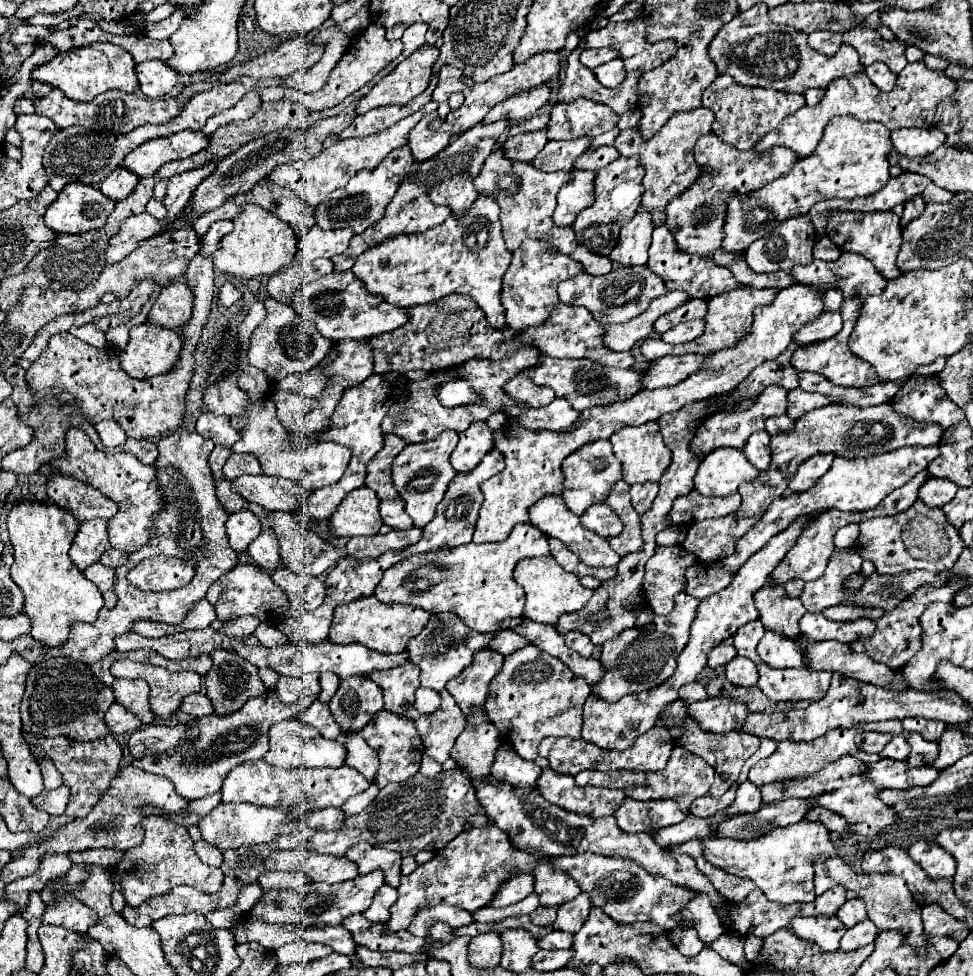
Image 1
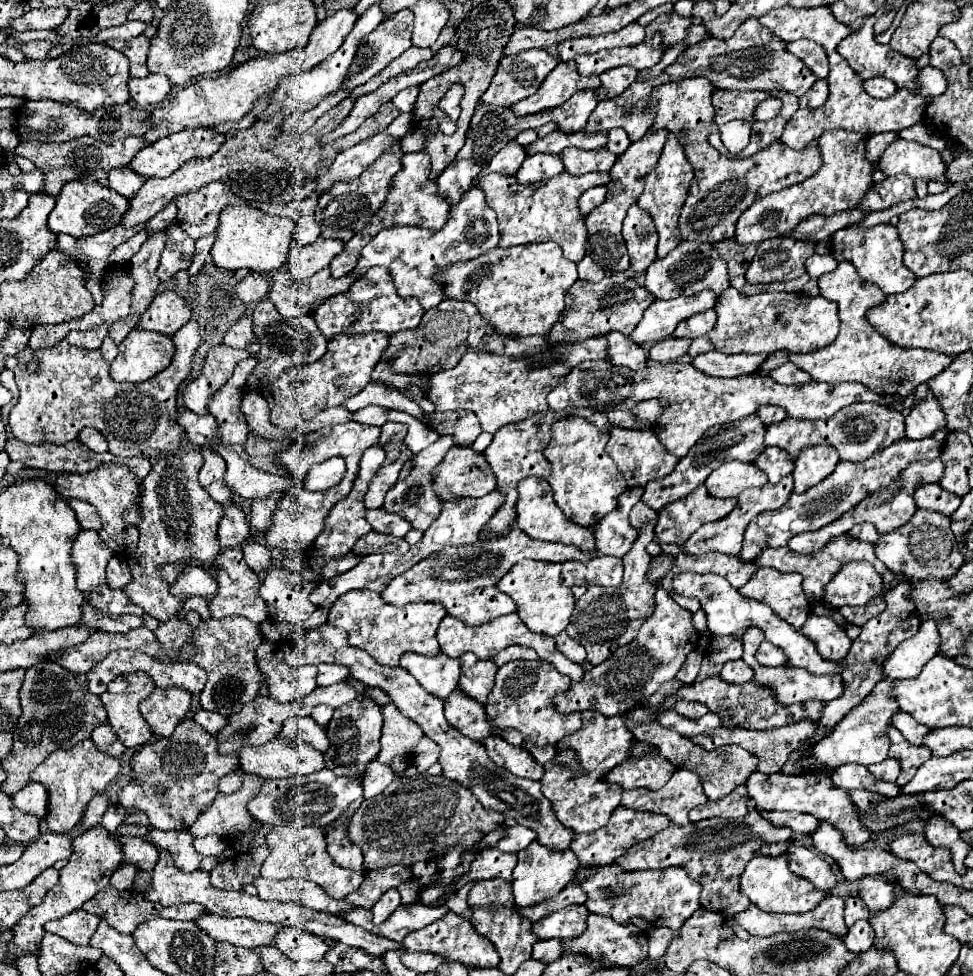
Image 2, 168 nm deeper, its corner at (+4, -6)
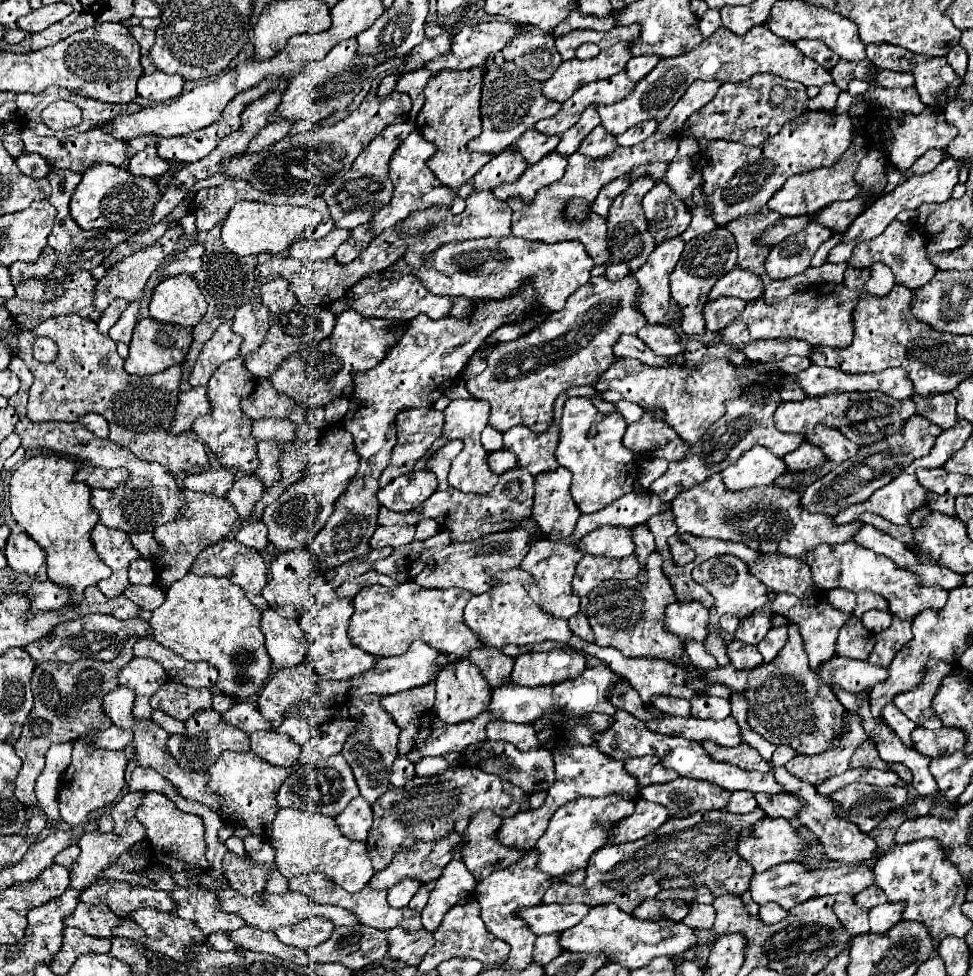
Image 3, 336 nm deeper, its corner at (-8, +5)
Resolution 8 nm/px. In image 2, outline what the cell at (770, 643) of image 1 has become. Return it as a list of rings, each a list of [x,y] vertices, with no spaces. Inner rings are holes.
[[[764,642],[758,652],[756,652],[756,660],[762,664],[762,666],[784,666],[786,664],[786,654],[784,650],[780,650],[778,646],[772,646],[770,642]]]

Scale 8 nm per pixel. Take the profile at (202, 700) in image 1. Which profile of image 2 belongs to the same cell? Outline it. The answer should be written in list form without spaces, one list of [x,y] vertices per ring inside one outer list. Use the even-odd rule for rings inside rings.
[[[200,708],[200,710],[194,714],[194,720],[196,720],[204,730],[210,730],[210,734],[216,734],[216,732],[224,726],[224,722],[226,722],[226,718],[224,718],[222,714],[206,712],[204,708]]]

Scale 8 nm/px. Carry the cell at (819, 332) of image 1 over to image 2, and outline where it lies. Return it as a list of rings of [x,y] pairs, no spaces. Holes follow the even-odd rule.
[[[730,286],[720,294],[714,312],[718,316],[714,330],[692,340],[688,356],[694,358],[712,350],[724,354],[772,354],[776,350],[812,352],[834,342],[840,330],[836,304],[822,296],[810,298],[792,292],[760,292],[744,296]]]

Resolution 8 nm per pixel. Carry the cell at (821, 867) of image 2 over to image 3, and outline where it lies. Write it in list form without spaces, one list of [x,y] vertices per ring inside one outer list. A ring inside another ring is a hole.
[[[764,817],[764,819],[756,821],[752,827],[742,829],[742,833],[736,841],[736,849],[738,849],[738,855],[754,867],[754,873],[764,873],[778,863],[798,861],[800,855],[808,857],[808,851],[810,851],[810,847],[806,847],[802,843],[802,837],[796,833],[796,829],[792,829],[790,823],[782,817],[778,817],[778,819]]]

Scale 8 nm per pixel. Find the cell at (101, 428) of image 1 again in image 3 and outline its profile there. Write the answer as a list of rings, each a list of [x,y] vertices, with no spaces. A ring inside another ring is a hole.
[[[86,413],[78,419],[80,425],[84,425],[88,431],[92,431],[98,437],[108,437],[108,423],[98,413]]]

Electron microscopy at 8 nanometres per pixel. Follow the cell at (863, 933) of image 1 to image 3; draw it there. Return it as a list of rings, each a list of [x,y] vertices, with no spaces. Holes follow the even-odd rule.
[[[886,901],[882,905],[872,907],[870,909],[870,931],[872,933],[884,933],[892,925],[900,923],[904,907],[906,907],[904,903],[892,903],[892,901]]]

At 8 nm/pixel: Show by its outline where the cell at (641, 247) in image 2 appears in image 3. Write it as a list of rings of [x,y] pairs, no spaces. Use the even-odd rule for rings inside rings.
[[[664,181],[654,183],[652,191],[644,197],[642,207],[656,243],[678,237],[690,225],[690,211],[686,203],[674,195],[674,191]]]

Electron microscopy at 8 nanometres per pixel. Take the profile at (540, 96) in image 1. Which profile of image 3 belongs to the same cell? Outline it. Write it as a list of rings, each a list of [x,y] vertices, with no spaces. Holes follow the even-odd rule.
[[[616,43],[614,47],[600,51],[598,57],[588,61],[580,61],[576,57],[562,61],[556,73],[544,83],[544,97],[564,103],[578,87],[620,73],[632,57],[630,45],[632,43]]]

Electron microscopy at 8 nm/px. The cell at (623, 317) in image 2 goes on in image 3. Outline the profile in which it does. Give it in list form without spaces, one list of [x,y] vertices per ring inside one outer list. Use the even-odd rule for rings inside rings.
[[[628,275],[628,279],[620,279],[620,283],[608,283],[608,279],[604,277],[590,277],[590,281],[584,287],[580,287],[568,297],[564,309],[548,315],[548,319],[542,325],[538,325],[534,331],[530,331],[528,335],[516,341],[500,343],[500,347],[496,347],[496,351],[492,351],[492,355],[488,357],[486,369],[480,375],[468,379],[466,383],[468,391],[476,399],[484,399],[490,403],[492,407],[490,427],[494,427],[500,433],[516,425],[526,425],[534,433],[548,431],[554,419],[552,405],[556,403],[556,399],[572,387],[580,387],[580,385],[594,387],[600,375],[614,363],[612,347],[618,343],[620,335],[636,333],[646,323],[644,315],[640,315],[632,307],[634,301],[636,301],[636,281],[632,279],[632,275]]]

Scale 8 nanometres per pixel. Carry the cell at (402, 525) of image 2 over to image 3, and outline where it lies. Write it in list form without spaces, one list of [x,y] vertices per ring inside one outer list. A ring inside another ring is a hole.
[[[450,441],[446,447],[438,449],[434,455],[428,457],[428,465],[432,467],[432,471],[436,471],[436,475],[442,475],[442,479],[438,479],[438,487],[436,487],[434,495],[428,501],[424,501],[412,513],[394,513],[394,511],[388,511],[388,509],[380,507],[378,525],[404,525],[404,523],[408,523],[410,517],[414,517],[414,521],[430,517],[430,519],[438,521],[440,527],[444,527],[444,529],[450,531],[450,541],[452,543],[462,543],[462,541],[478,541],[480,537],[496,531],[496,527],[500,527],[500,531],[512,529],[512,527],[516,527],[514,519],[530,517],[530,513],[532,513],[532,501],[534,501],[534,477],[528,475],[528,471],[524,471],[524,469],[512,469],[512,471],[504,473],[500,477],[500,483],[492,491],[492,495],[472,495],[472,493],[466,495],[466,493],[456,491],[448,483],[450,465],[452,465],[454,457],[462,451],[462,447],[464,445],[458,443],[458,441]],[[512,481],[520,483],[520,495],[514,497],[514,499],[506,497],[506,493],[504,493],[506,485],[512,483]]]

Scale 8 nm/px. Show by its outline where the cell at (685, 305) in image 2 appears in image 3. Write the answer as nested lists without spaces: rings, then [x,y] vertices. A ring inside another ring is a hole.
[[[736,265],[722,279],[718,279],[718,283],[710,291],[710,299],[718,299],[722,295],[740,297],[744,301],[758,301],[764,297],[764,283],[758,275]]]

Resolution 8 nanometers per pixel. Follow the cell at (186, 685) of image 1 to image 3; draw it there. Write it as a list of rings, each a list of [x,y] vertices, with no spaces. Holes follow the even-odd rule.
[[[166,681],[150,699],[154,709],[168,713],[178,721],[186,721],[200,709],[212,707],[212,693],[210,689],[192,689],[182,683]]]

